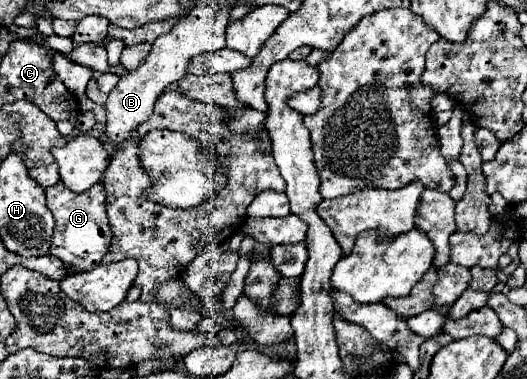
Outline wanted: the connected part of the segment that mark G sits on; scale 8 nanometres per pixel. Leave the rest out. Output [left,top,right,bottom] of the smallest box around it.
[45,182,113,272]

